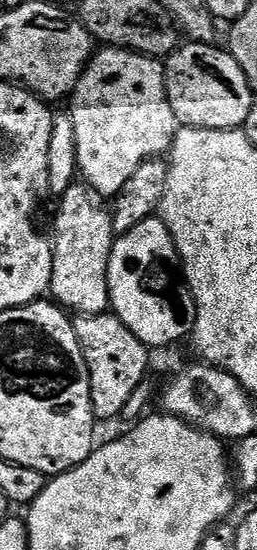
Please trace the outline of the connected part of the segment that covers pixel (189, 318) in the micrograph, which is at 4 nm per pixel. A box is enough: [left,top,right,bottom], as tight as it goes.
[107,219,195,346]

